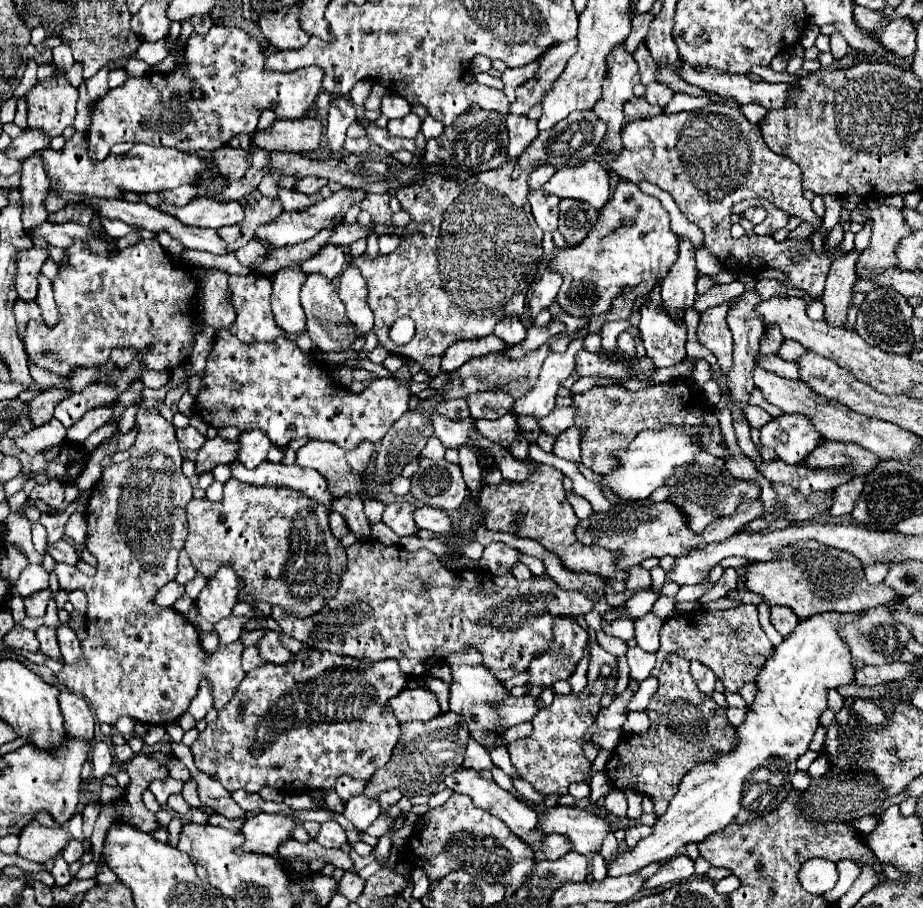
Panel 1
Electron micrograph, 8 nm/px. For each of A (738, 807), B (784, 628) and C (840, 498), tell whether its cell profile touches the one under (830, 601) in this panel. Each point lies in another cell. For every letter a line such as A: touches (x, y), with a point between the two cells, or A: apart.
A: touches (830, 611)
B: touches (788, 607)
C: apart

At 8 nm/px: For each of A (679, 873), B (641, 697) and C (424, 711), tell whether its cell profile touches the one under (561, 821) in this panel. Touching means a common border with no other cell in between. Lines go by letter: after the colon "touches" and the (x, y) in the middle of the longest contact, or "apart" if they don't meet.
A: apart
B: apart
C: apart

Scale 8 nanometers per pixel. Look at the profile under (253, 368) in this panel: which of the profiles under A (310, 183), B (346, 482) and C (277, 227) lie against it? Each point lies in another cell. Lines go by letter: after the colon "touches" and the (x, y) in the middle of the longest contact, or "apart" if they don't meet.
A: apart
B: touches (342, 447)
C: apart

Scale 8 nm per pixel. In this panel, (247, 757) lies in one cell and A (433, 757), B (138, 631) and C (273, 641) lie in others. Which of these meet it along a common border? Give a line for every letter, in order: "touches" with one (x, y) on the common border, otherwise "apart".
A: touches (400, 734)
B: touches (234, 691)
C: touches (280, 662)

